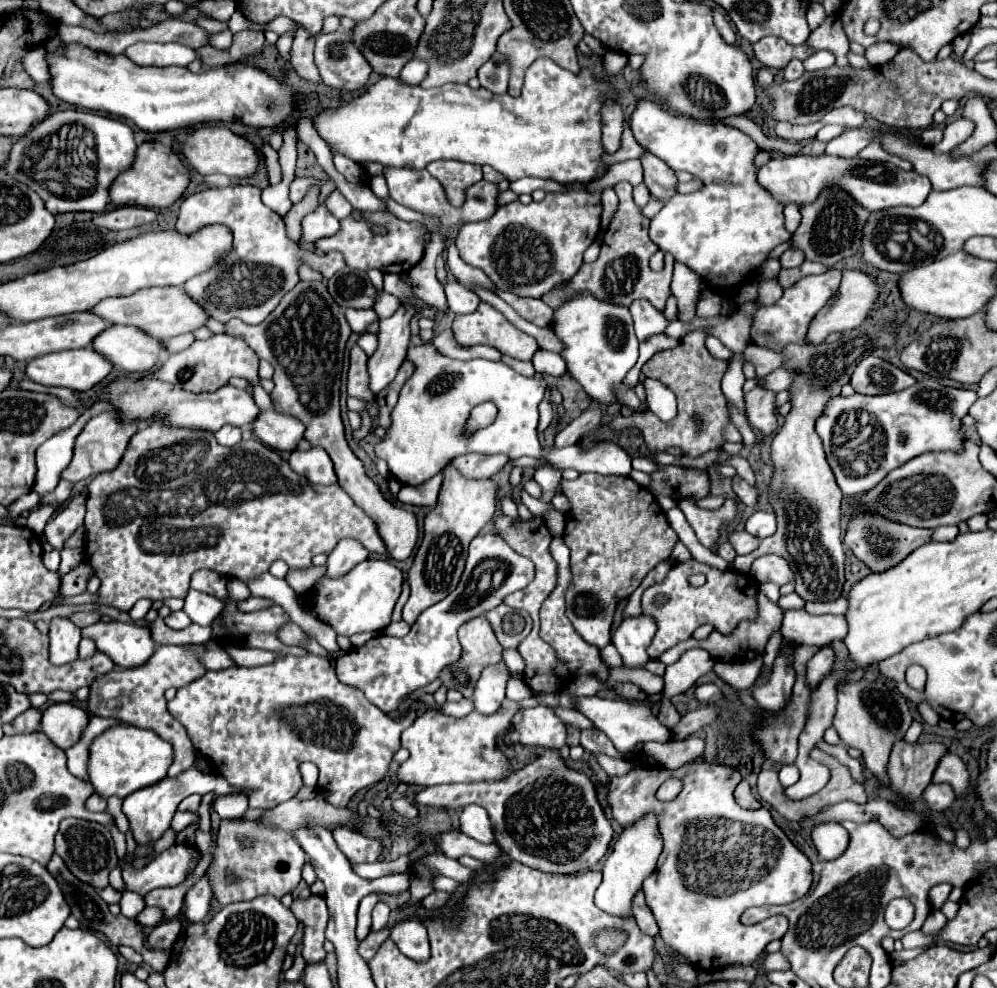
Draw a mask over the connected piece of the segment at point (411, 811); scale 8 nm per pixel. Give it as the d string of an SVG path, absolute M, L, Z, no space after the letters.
M398 796L398 798L392 802L392 810L394 810L398 816L402 816L402 818L416 818L416 814L418 814L416 804L414 804L410 798L402 798L402 796Z

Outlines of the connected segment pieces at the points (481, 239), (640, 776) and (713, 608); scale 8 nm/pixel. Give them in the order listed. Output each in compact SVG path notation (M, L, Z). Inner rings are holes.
M588 182L570 184L564 192L548 192L542 202L530 202L524 206L522 202L510 202L496 210L496 214L486 222L464 224L458 230L456 246L460 258L486 272L486 276L494 282L498 290L512 292L516 296L542 298L552 286L558 282L570 280L578 268L582 266L584 250L596 240L600 230L600 214L602 214L602 192L590 192Z
M686 764L678 770L666 768L640 768L622 778L612 778L608 802L614 818L620 826L628 826L640 816L654 812L660 818L660 834L664 838L662 868L656 868L642 884L646 904L652 910L662 940L678 954L684 954L694 968L720 970L724 964L740 962L752 964L760 958L766 944L784 936L784 932L750 932L748 926L740 924L740 914L750 906L764 904L788 904L802 898L812 886L810 860L788 840L788 836L774 824L768 808L744 810L734 800L734 790L742 780L740 772L720 764ZM680 778L682 792L672 802L660 802L656 790L668 780Z
M690 560L684 564L674 564L672 570L668 572L666 580L662 584L650 586L642 596L642 612L652 616L658 624L658 632L656 632L652 644L648 646L648 656L660 658L666 650L676 646L678 642L688 640L690 634L704 622L710 622L722 634L730 634L738 626L740 620L756 618L756 600L754 600L756 592L758 592L758 582L740 572L734 572L734 570L722 572L708 564L700 564L696 560ZM692 574L706 574L706 584L694 588L688 582L688 578ZM658 594L666 596L666 602L656 604Z

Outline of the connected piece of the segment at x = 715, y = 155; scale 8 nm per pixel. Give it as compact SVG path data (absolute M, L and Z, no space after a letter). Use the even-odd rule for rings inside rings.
M640 100L636 106L636 112L632 114L630 128L634 130L636 142L664 160L674 170L686 170L694 178L702 180L704 186L698 192L674 196L664 204L664 208L650 220L650 240L658 244L658 248L664 254L672 254L676 262L686 264L692 268L702 280L708 282L708 286L720 294L732 294L736 284L748 278L750 272L754 272L768 256L770 250L774 250L778 244L790 240L790 232L784 230L784 216L780 204L768 196L756 184L756 168L752 166L752 160L758 152L756 142L740 132L738 128L724 126L724 124L696 124L694 120L684 120L684 116L672 116L672 112L664 110L660 104Z

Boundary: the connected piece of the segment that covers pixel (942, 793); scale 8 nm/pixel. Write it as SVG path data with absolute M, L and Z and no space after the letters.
M928 784L928 788L924 790L924 800L930 810L944 812L954 804L956 796L948 784Z

